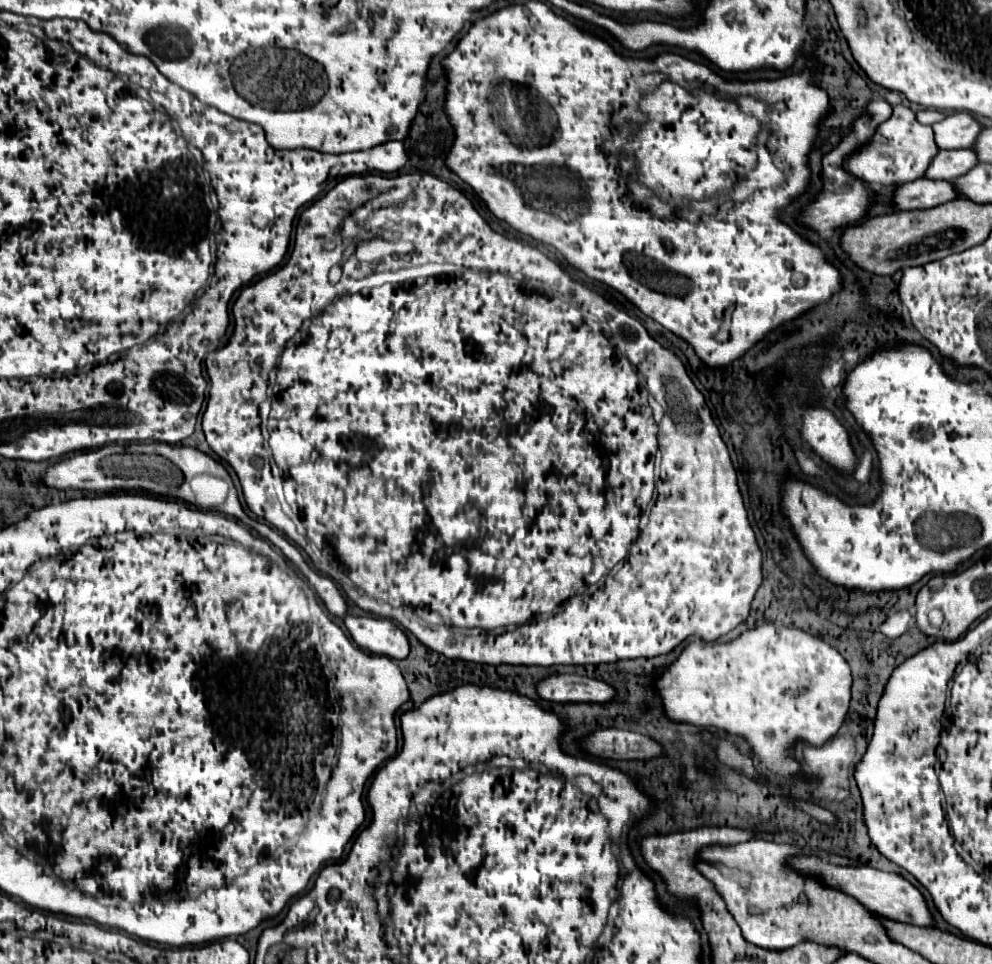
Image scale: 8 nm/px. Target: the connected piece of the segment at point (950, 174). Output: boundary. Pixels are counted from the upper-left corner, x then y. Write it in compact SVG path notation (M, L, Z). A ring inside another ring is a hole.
M972 148L964 150L940 150L934 162L930 164L926 178L940 178L940 180L954 180L960 178L960 174L968 174L972 166L976 166L976 152Z

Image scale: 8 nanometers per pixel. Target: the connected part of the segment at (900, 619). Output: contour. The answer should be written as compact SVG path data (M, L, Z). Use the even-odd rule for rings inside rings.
M896 612L894 616L890 616L882 626L880 626L880 632L888 638L900 638L906 630L908 630L908 624L910 624L912 616L910 612Z

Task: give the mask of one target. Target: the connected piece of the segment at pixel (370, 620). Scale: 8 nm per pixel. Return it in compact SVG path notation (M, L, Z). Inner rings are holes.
M346 616L344 624L352 640L372 654L384 654L388 658L402 660L410 652L406 632L392 620L376 616Z

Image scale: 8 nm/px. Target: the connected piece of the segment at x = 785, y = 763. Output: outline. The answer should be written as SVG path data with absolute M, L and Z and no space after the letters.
M762 624L728 644L700 640L692 642L680 654L680 658L664 670L658 680L658 690L664 702L664 710L672 720L692 722L698 728L726 730L738 736L747 743L747 752L760 762L764 774L796 774L800 764L790 756L790 746L796 740L806 740L812 746L820 746L838 732L848 712L850 684L850 668L832 646L796 628Z

